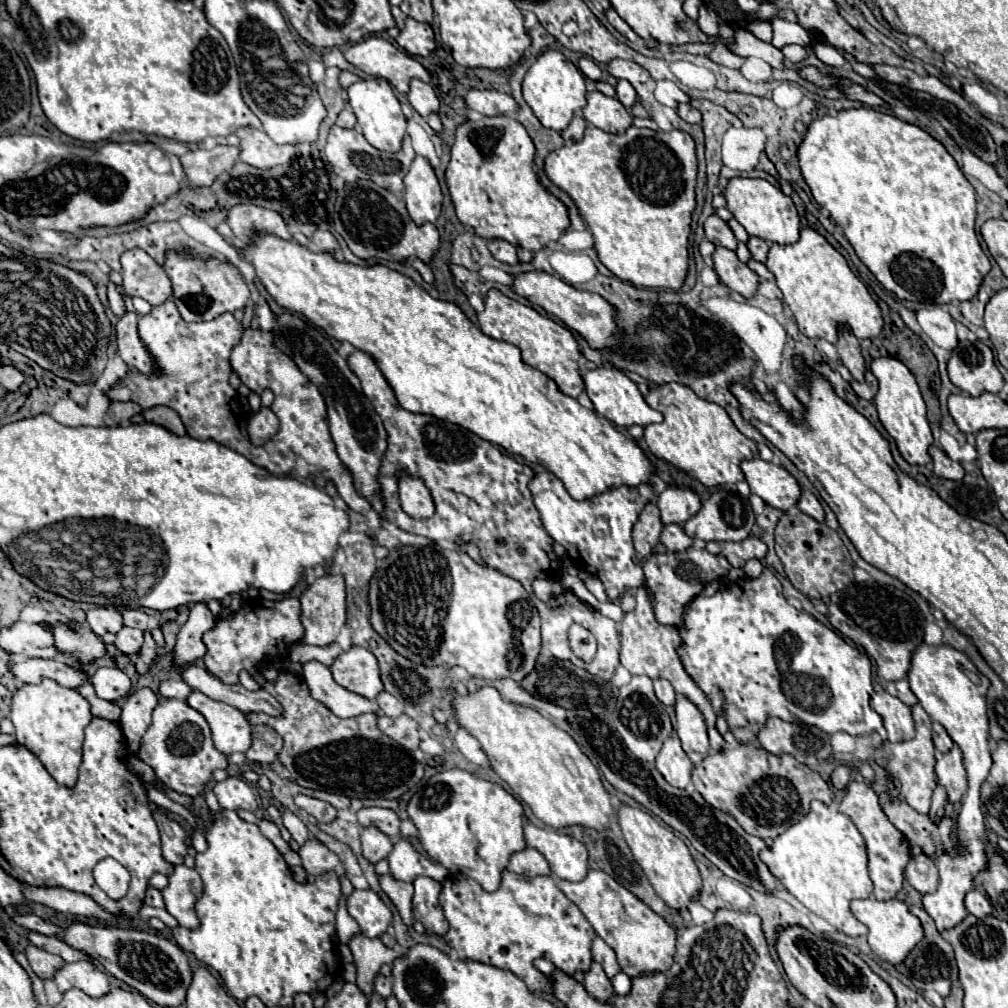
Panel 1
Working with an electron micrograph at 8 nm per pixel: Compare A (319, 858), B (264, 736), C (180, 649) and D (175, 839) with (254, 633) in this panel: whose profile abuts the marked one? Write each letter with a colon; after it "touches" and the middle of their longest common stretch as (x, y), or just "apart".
A: apart
B: apart
C: touches (204, 633)
D: apart

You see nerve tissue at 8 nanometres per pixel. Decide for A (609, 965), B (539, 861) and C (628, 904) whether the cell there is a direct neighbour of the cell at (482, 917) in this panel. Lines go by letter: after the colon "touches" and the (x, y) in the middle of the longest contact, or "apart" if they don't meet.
A: touches (591, 946)
B: touches (527, 877)
C: touches (577, 907)

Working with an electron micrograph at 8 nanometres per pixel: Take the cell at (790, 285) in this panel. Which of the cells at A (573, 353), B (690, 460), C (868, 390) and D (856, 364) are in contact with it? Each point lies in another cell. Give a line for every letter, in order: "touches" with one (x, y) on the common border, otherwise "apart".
A: apart
B: apart
C: apart
D: touches (853, 333)

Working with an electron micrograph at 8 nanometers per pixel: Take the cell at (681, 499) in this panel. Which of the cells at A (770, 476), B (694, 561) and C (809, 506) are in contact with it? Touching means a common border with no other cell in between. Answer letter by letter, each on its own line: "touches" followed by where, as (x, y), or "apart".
A: apart
B: apart
C: apart

